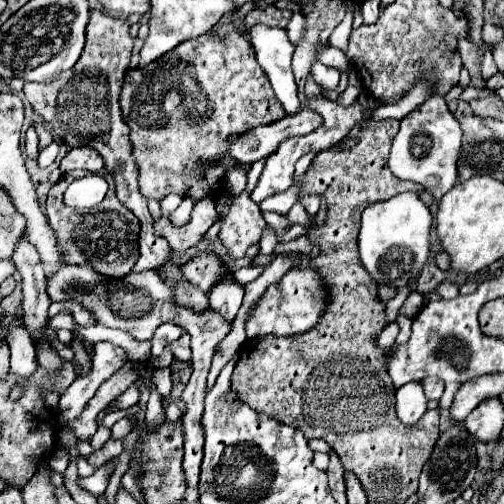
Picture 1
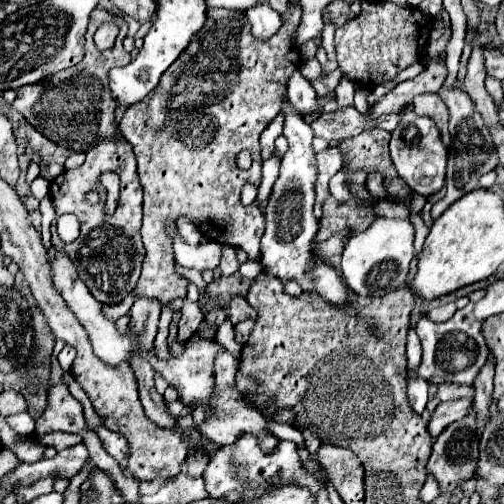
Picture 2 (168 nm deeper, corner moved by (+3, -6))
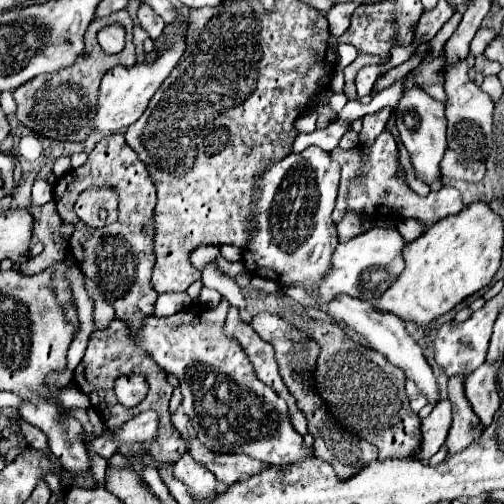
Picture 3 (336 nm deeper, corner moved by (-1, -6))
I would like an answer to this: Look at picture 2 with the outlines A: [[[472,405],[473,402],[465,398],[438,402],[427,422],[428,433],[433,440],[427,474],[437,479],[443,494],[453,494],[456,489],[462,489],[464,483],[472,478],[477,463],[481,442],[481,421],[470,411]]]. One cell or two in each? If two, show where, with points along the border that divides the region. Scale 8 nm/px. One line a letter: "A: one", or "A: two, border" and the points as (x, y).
A: two, border (469, 411), (454, 420), (433, 440)

